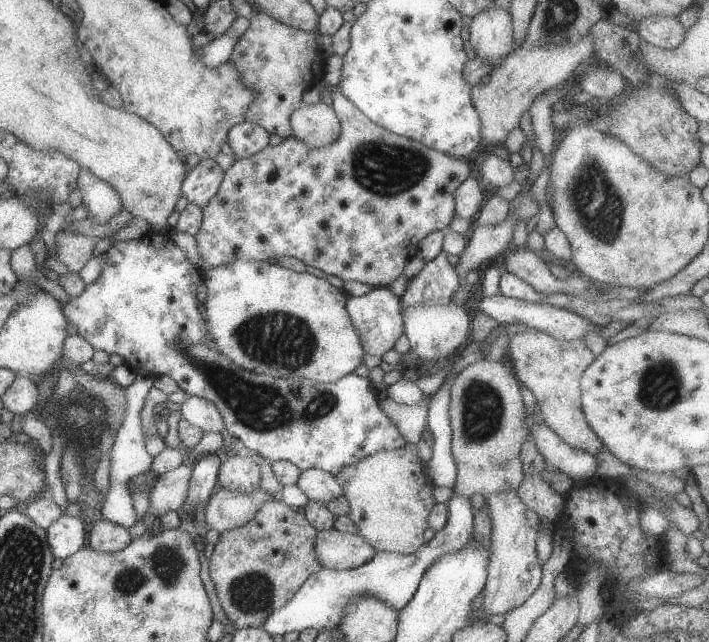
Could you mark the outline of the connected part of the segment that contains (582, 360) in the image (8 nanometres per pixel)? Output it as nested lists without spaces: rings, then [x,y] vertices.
[[[526,327],[508,340],[508,354],[513,363],[511,372],[535,397],[537,408],[547,425],[571,448],[595,456],[603,448],[599,437],[585,420],[580,403],[580,376],[596,357],[585,345],[583,338],[558,339],[545,331]]]

